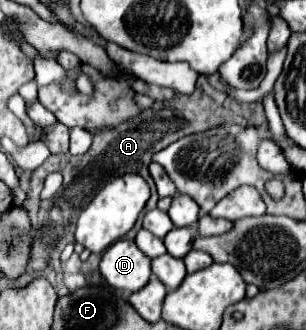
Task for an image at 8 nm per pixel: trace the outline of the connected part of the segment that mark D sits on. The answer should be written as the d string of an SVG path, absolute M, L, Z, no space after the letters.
M123 238L105 250L99 272L111 288L137 292L151 278L151 258L145 256L133 240Z

